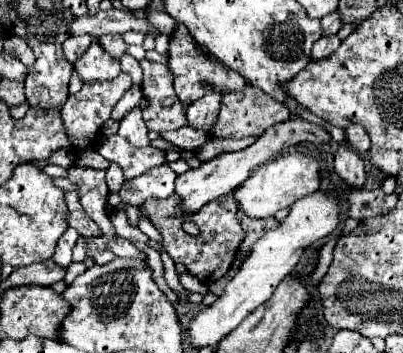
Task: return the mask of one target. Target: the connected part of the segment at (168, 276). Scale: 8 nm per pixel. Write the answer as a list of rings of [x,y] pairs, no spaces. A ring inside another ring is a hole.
[[[165,250],[161,252],[161,258],[163,258],[163,266],[165,266],[165,280],[167,280],[169,288],[171,288],[171,290],[175,290],[175,292],[181,296],[181,300],[185,300],[187,290],[179,284],[179,276],[177,276],[177,270],[175,270],[173,260],[167,256],[167,252],[165,252]]]

